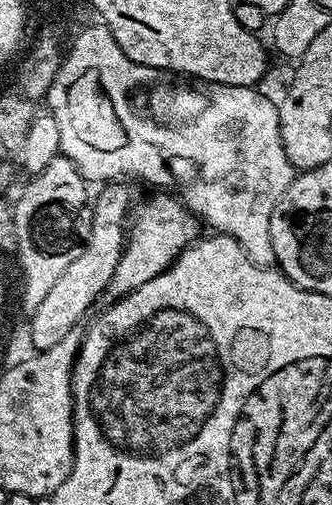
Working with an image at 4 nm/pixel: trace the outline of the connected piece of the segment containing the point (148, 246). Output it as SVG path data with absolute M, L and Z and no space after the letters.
M153 193L150 199L145 199L136 204L132 208L131 214L127 220L127 234L125 237L125 248L121 251L119 257L119 265L115 265L115 273L109 282L107 292L110 300L116 301L122 295L131 293L139 287L145 285L147 281L151 281L151 277L159 277L159 273L163 273L172 265L174 261L182 255L184 251L192 243L197 242L203 231L203 224L193 212L185 208L185 204L172 193Z

